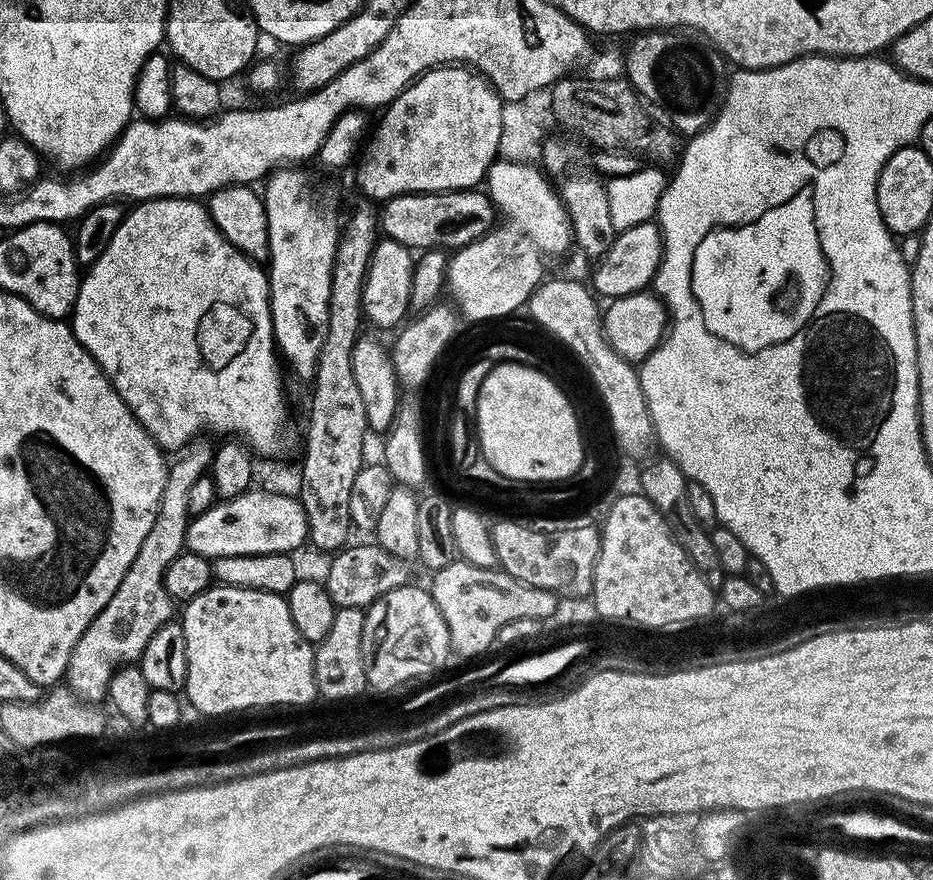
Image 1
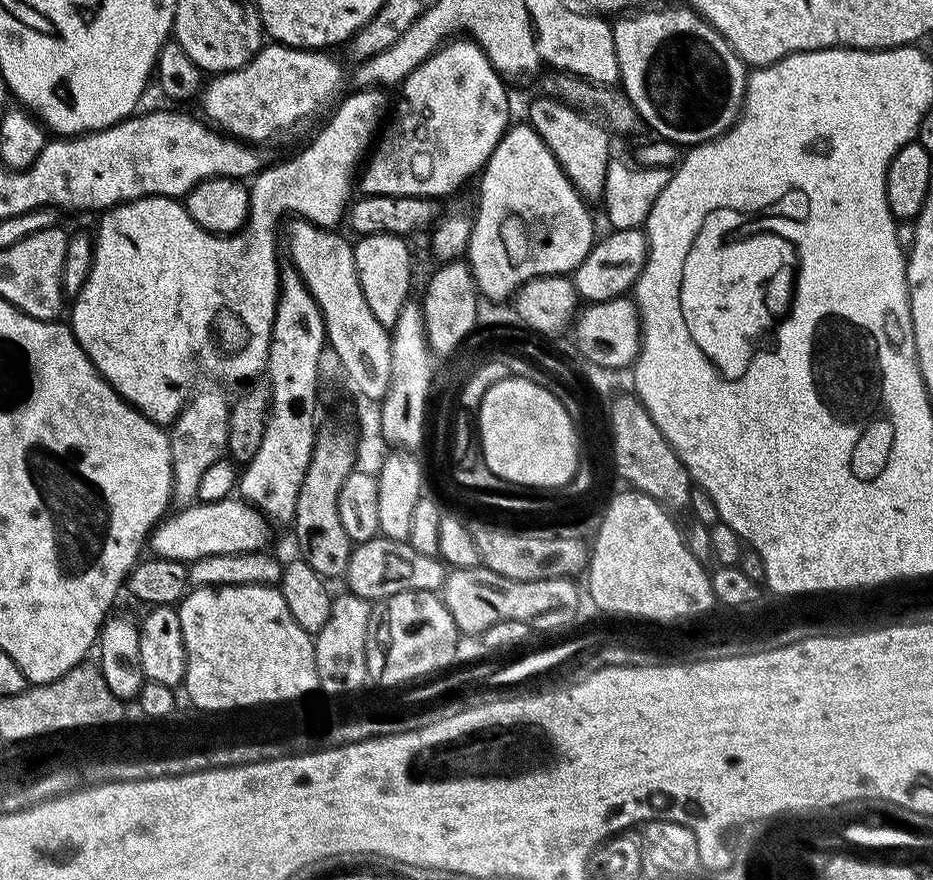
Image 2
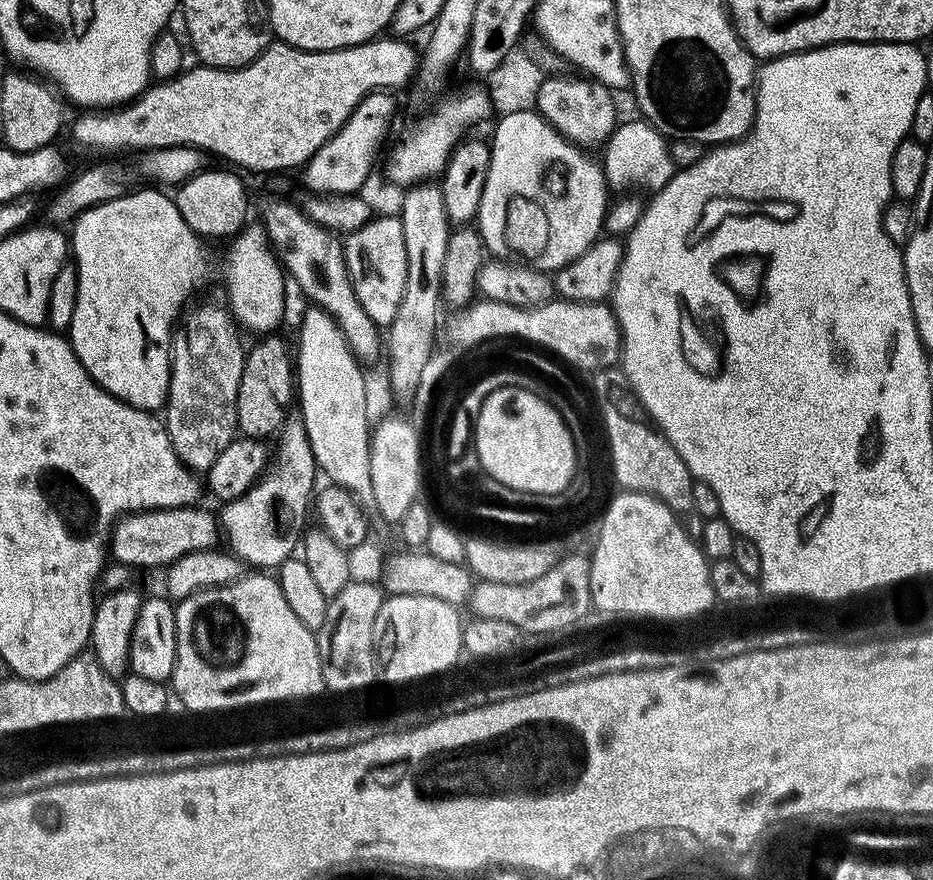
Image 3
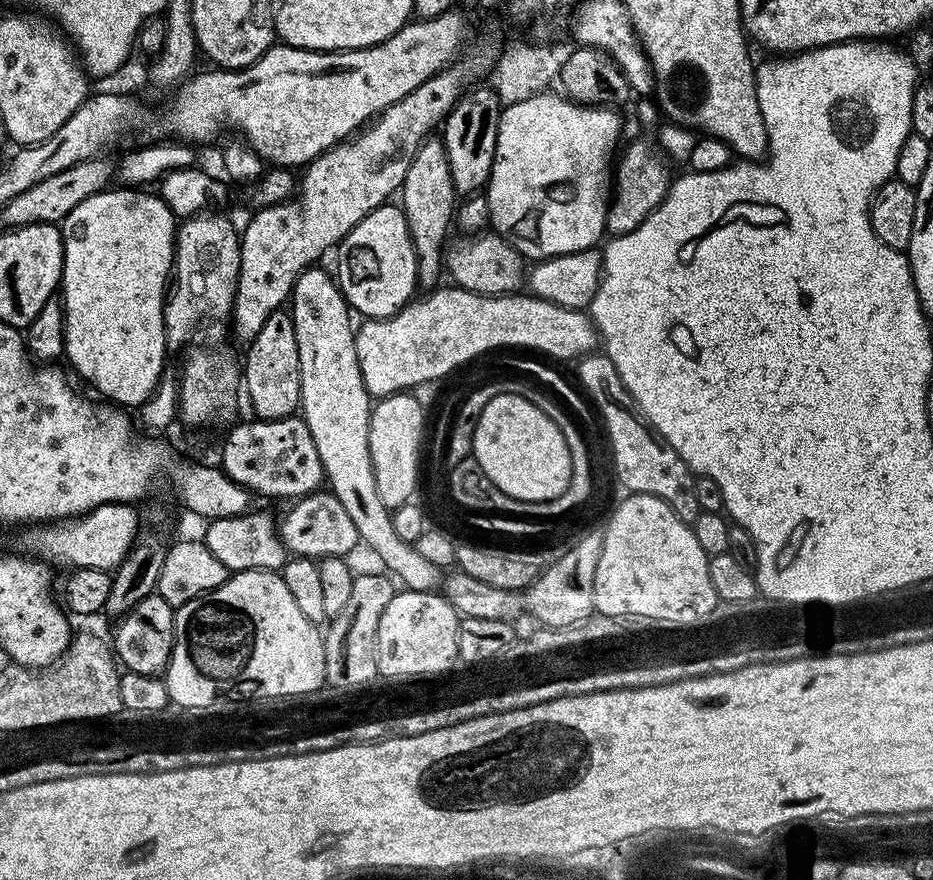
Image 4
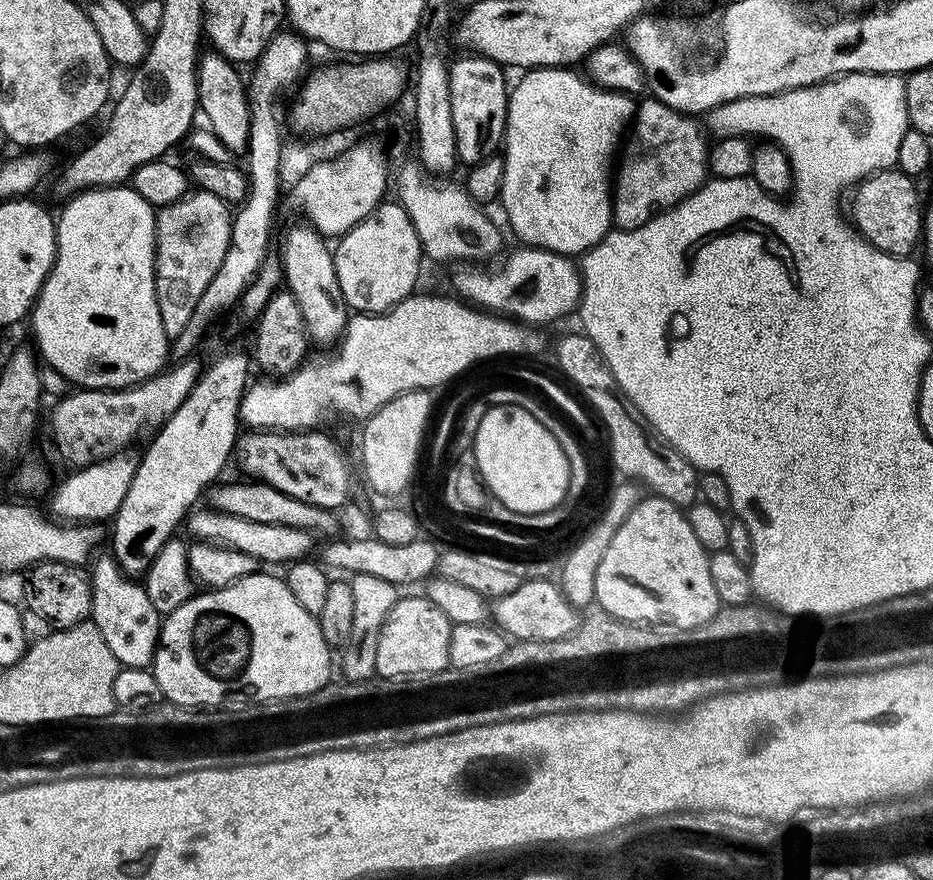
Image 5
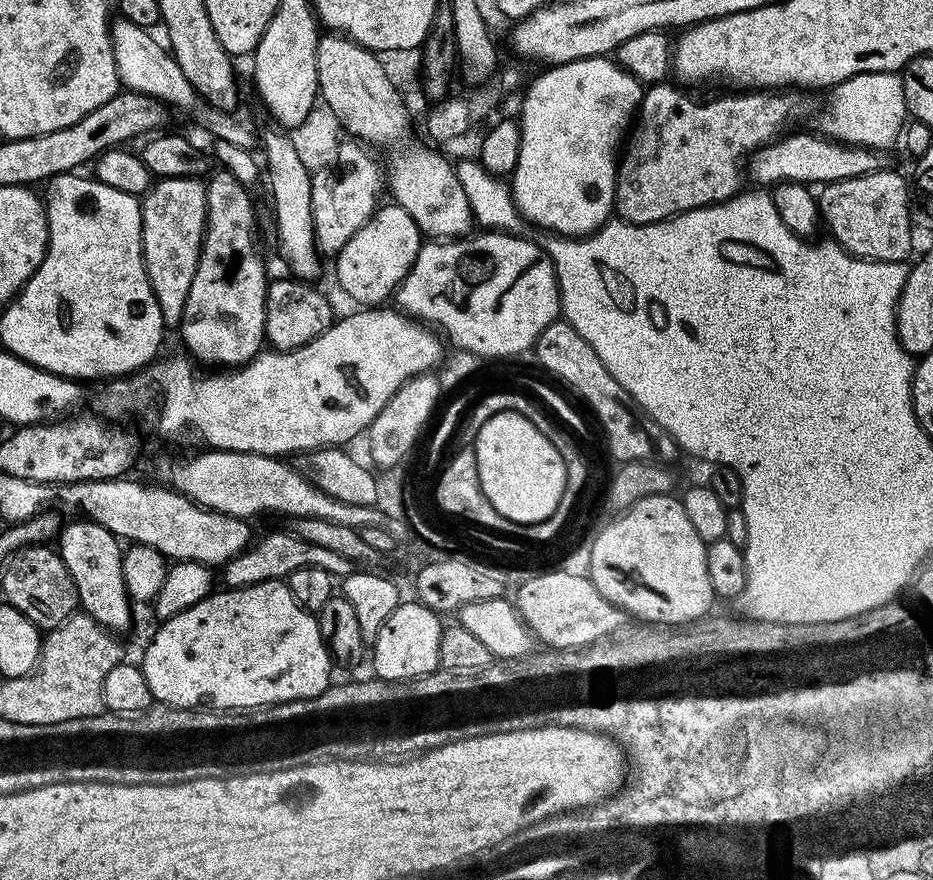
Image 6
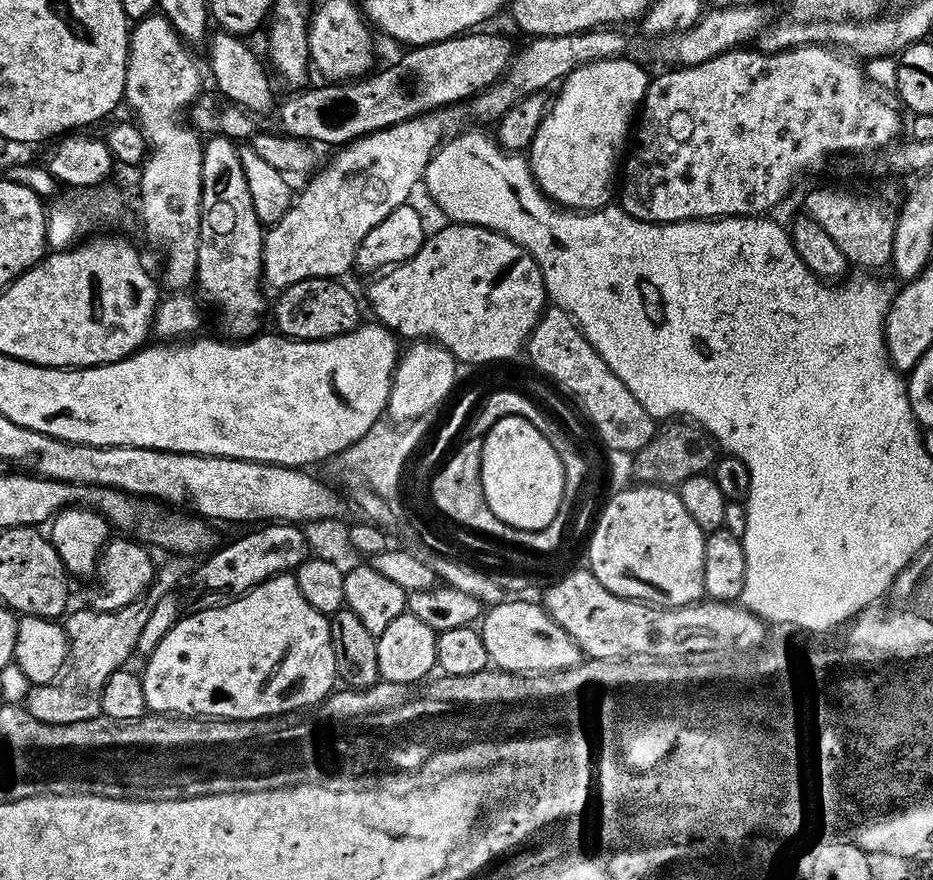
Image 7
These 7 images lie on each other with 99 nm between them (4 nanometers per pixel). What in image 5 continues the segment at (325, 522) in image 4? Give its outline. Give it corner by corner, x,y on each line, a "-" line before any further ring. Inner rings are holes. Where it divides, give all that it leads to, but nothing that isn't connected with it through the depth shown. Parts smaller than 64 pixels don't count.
207,510
208,512
193,511
187,517
186,528
193,532
195,539
209,544
218,544
221,548
233,548
239,552
250,554
258,562
269,560
272,564
287,565
289,562
303,560
312,548
313,533
295,528
294,526
270,526
255,524
246,518
231,516
225,512

